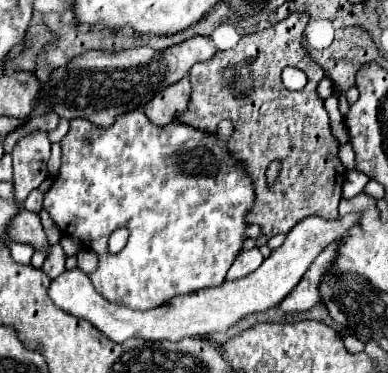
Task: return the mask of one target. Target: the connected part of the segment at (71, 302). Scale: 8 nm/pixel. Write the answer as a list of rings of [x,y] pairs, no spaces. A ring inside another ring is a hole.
[[[358,212],[346,214],[338,220],[324,220],[320,216],[308,216],[308,218],[300,220],[286,234],[284,244],[280,248],[272,250],[270,258],[266,258],[262,262],[262,266],[258,270],[254,270],[252,274],[238,278],[234,282],[226,280],[224,284],[220,284],[216,288],[206,288],[206,290],[198,290],[194,294],[176,296],[170,302],[156,306],[152,310],[130,310],[130,306],[122,306],[120,302],[118,304],[108,302],[90,286],[90,278],[78,268],[66,270],[58,278],[54,278],[48,288],[48,296],[52,298],[52,302],[60,310],[90,322],[102,334],[106,334],[112,342],[124,342],[134,336],[138,336],[142,340],[170,340],[170,342],[178,342],[186,336],[208,336],[218,330],[228,330],[240,318],[244,318],[248,314],[264,312],[272,306],[278,306],[280,300],[286,298],[292,292],[292,288],[300,282],[300,278],[306,274],[306,270],[310,268],[314,258],[328,244],[346,236],[346,232],[354,224],[360,222],[360,216],[362,214],[358,214]]]

